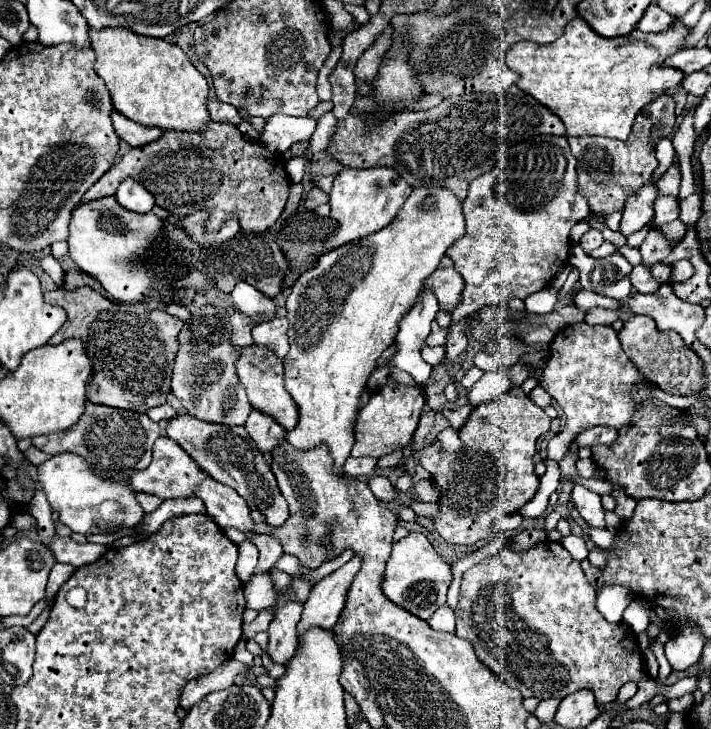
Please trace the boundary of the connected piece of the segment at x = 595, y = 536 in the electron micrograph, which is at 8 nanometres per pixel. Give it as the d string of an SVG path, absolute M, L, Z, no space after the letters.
M590 527L590 539L604 551L614 551L614 541L616 541L616 533L610 533L608 529L594 529Z

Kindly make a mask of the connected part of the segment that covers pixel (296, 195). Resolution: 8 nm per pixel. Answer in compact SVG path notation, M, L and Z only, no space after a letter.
M290 183L290 195L288 195L288 203L284 209L284 215L292 215L296 213L298 205L302 199L302 183Z

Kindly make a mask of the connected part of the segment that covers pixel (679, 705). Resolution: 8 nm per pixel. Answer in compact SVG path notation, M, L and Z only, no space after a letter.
M686 693L682 697L674 697L668 701L668 707L670 711L678 711L678 713L688 713L692 709L692 703L694 703L694 695L692 693Z

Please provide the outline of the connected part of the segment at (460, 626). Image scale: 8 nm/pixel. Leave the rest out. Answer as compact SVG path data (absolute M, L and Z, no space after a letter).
M538 543L536 547L532 547L530 551L526 553L514 553L512 549L504 547L498 555L494 557L488 557L484 561L480 561L478 565L470 567L468 571L464 571L462 575L462 587L460 587L460 601L458 601L458 607L456 607L456 635L470 641L472 647L474 647L474 653L476 657L486 665L490 667L506 685L510 685L512 689L520 691L522 697L536 697L536 699L564 699L566 695L574 693L574 691L580 691L580 689L590 689L596 697L596 703L610 703L618 697L618 691L624 683L628 681L634 681L634 679L646 679L648 673L646 673L646 667L644 667L644 657L642 657L642 651L638 647L638 641L636 641L636 635L628 629L626 623L608 623L596 609L596 589L588 583L582 567L578 561L572 559L572 555L560 545L560 543Z

